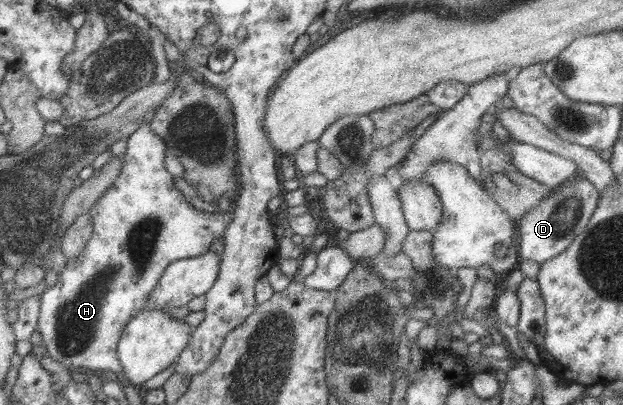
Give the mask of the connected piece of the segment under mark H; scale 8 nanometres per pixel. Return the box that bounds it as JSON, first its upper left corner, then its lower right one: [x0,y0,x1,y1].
[36,123,232,376]

